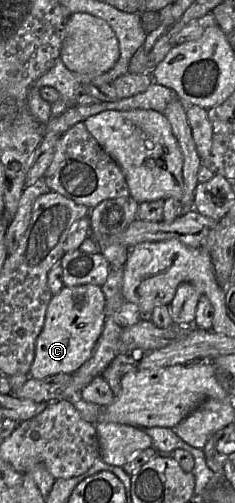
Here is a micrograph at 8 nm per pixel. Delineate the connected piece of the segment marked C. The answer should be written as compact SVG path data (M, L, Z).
M82 284L77 286L64 286L58 294L51 297L45 314L45 321L35 343L35 354L29 376L43 379L58 373L74 373L92 355L105 321L105 297L100 286L95 284Z

